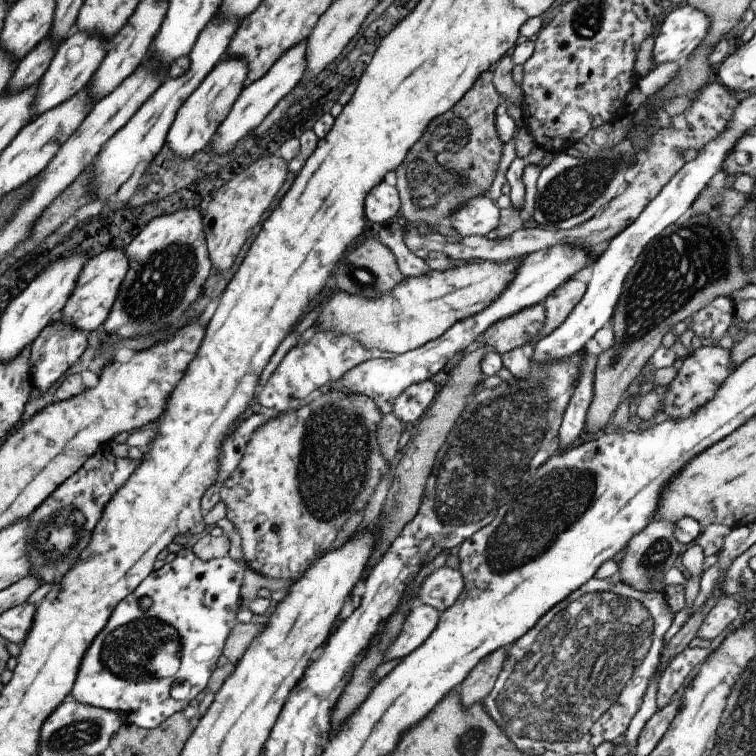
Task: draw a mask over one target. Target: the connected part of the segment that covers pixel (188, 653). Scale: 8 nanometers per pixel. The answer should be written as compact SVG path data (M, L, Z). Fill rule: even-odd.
M181 547L176 552L171 562L165 563L158 570L152 570L125 598L122 598L108 616L105 626L93 637L89 646L85 649L80 663L78 664L75 682L72 684L70 695L78 703L97 707L105 711L117 713L122 722L127 725L135 725L142 729L152 729L161 724L162 720L169 718L172 714L181 712L185 706L195 703L201 696L201 690L206 687L209 675L215 667L215 661L221 655L221 648L232 626L236 623L237 608L240 606L240 586L243 573L247 569L244 562L234 561L232 558L223 557L220 559L201 560L191 552L190 548ZM143 596L151 598L151 607L146 612L139 610L139 599Z

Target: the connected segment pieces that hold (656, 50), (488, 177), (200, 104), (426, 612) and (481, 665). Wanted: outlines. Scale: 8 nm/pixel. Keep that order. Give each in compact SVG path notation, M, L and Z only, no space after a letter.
M685 2L670 11L658 27L659 33L653 38L654 45L652 46L654 67L662 62L683 62L698 47L707 34L709 19L703 11Z
M481 72L471 88L448 111L434 116L421 136L393 169L400 210L411 223L444 223L448 214L475 195L489 189L503 143L495 133L495 107L501 96L492 85L492 72Z
M228 56L221 59L201 81L201 84L189 94L185 102L177 109L175 118L166 134L165 144L179 158L189 158L193 152L201 150L213 140L217 127L229 114L232 104L244 87L248 66L241 57Z
M419 602L413 604L408 610L405 622L401 626L401 634L397 634L397 642L393 640L387 650L383 652L383 660L393 660L393 658L403 658L411 650L415 650L435 628L439 618L439 612L427 605Z
M498 648L484 656L459 684L459 702L463 708L479 702L492 688L505 660L506 648Z

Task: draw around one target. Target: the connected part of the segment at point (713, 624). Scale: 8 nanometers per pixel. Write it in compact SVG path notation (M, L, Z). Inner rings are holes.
M723 594L717 598L710 610L706 612L700 626L697 627L696 636L707 640L719 636L737 616L738 604L738 600L734 600L732 595Z

